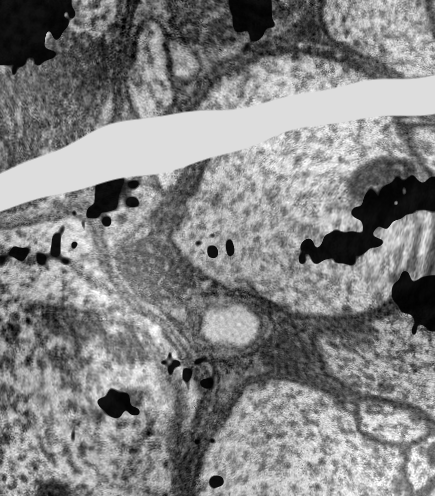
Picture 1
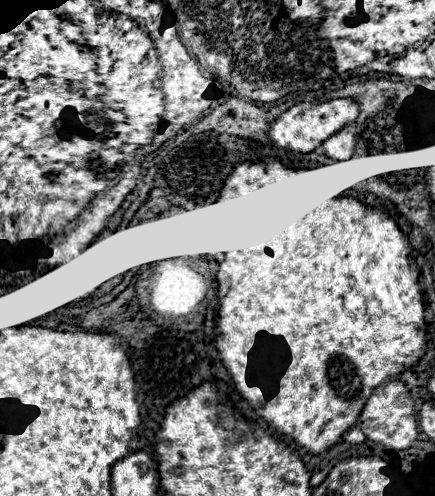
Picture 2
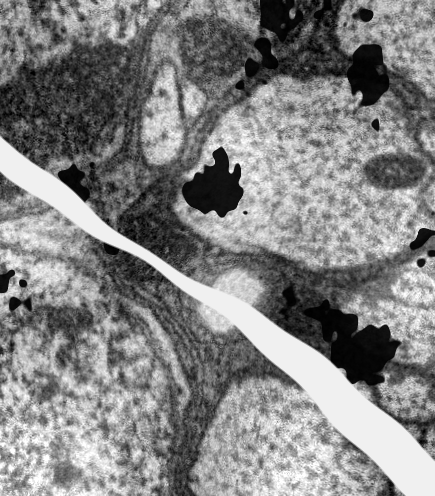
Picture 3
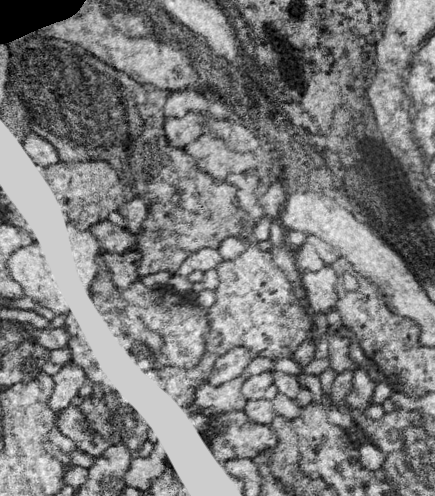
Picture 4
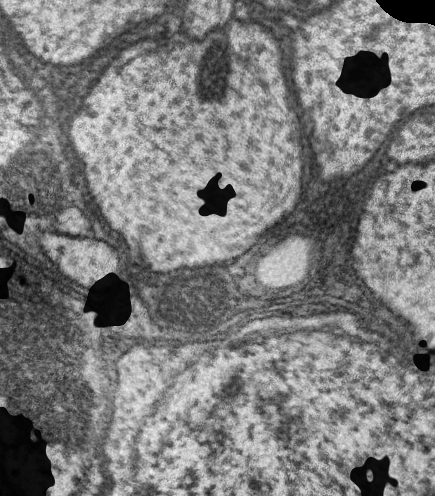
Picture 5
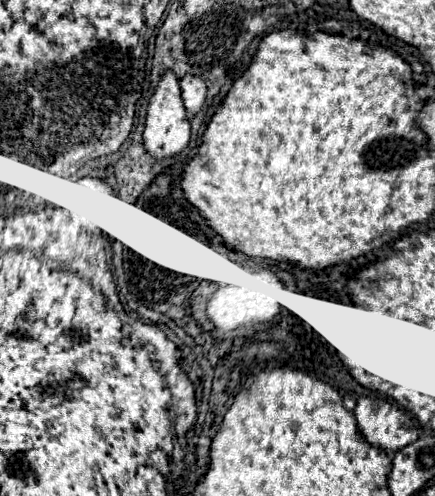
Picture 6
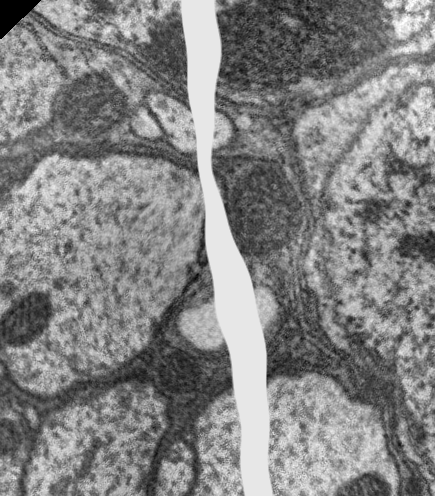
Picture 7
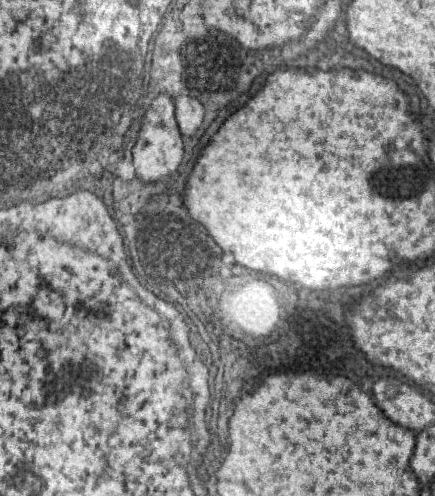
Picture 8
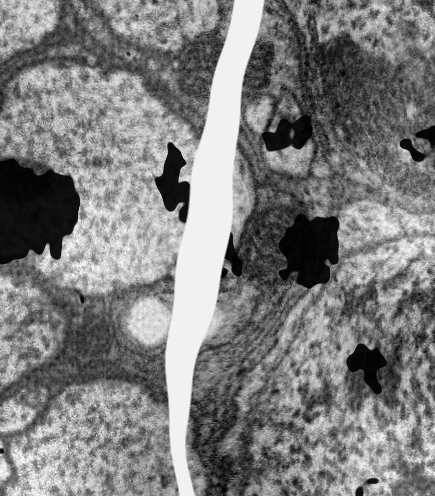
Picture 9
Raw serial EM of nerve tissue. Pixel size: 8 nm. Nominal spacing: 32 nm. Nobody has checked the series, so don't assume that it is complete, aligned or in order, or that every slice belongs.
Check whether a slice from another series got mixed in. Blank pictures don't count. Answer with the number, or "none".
4

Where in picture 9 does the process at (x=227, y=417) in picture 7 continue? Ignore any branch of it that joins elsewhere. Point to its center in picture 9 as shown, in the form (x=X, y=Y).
(x=100, y=479)

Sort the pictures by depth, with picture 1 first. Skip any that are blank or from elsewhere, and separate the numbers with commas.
1, 2, 3, 5, 6, 7, 8, 9

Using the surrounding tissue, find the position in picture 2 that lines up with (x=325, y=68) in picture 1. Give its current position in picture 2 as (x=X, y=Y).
(x=410, y=302)

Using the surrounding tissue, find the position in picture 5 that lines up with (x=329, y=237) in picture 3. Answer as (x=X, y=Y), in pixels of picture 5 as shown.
(x=269, y=179)

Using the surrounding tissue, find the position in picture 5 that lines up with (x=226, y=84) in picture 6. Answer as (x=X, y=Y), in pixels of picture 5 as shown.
(x=85, y=186)

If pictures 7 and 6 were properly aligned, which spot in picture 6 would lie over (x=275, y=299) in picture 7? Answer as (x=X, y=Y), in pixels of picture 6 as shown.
(x=214, y=315)

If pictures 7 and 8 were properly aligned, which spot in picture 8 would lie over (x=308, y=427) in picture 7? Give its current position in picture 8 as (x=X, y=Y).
(x=278, y=443)

